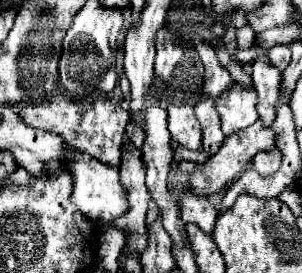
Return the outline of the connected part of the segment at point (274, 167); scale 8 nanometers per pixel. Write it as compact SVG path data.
M276 147L273 150L267 150L267 152L259 152L253 158L253 168L261 176L269 176L269 174L277 172L279 166L281 166L281 154L279 154L279 150Z

